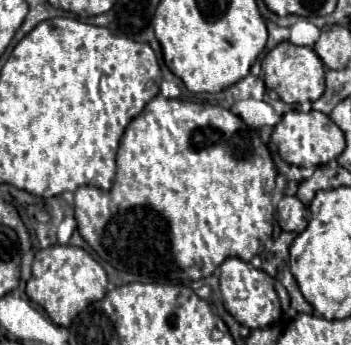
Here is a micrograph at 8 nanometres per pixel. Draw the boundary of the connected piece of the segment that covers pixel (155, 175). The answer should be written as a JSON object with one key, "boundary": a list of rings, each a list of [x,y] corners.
{"boundary":[[[154,96],[144,110],[128,124],[120,148],[118,148],[118,172],[114,186],[108,192],[102,192],[100,188],[94,186],[82,186],[74,192],[74,214],[78,222],[78,230],[82,238],[96,250],[96,254],[110,262],[114,268],[130,272],[130,274],[140,274],[152,282],[162,282],[164,280],[200,280],[204,276],[210,276],[216,266],[220,266],[226,258],[238,256],[244,262],[250,262],[256,254],[262,252],[264,242],[272,237],[274,210],[272,206],[272,194],[274,194],[274,178],[276,178],[276,166],[270,158],[268,148],[262,144],[262,154],[260,154],[260,136],[256,130],[248,128],[242,118],[232,114],[226,108],[220,106],[202,106],[196,102],[186,102],[186,100],[168,100],[164,96]]]}

